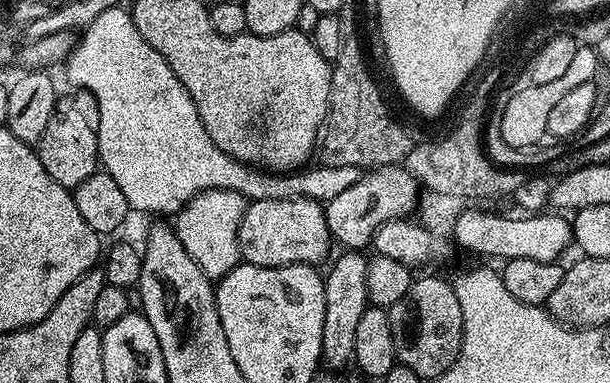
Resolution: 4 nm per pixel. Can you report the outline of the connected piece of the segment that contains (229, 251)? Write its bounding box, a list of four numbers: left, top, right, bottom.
[173,190,248,278]

